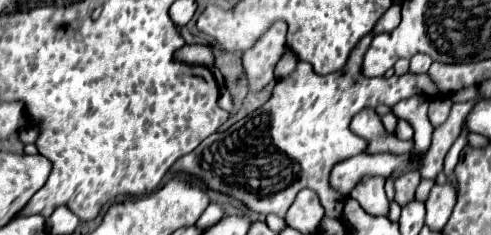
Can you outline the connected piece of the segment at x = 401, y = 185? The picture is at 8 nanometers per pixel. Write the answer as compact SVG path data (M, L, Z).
M410 170L408 174L404 174L402 178L398 178L394 182L394 190L396 190L396 202L400 206L406 206L410 200L414 200L414 192L416 192L416 186L420 184L420 174Z

